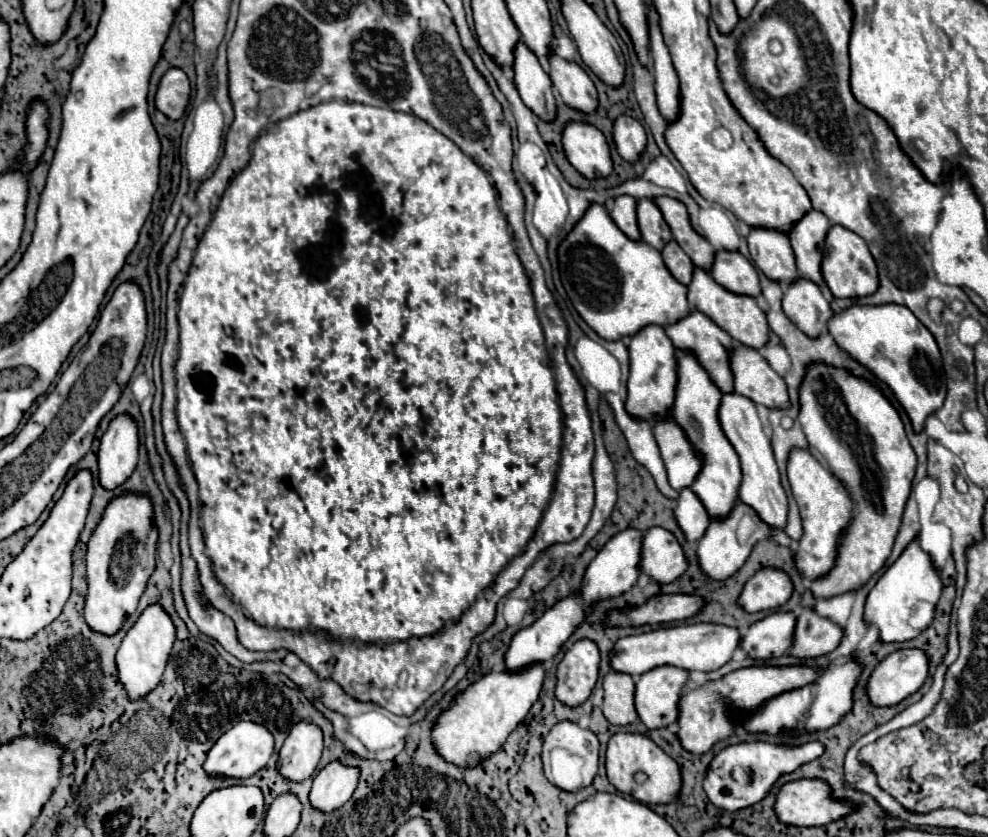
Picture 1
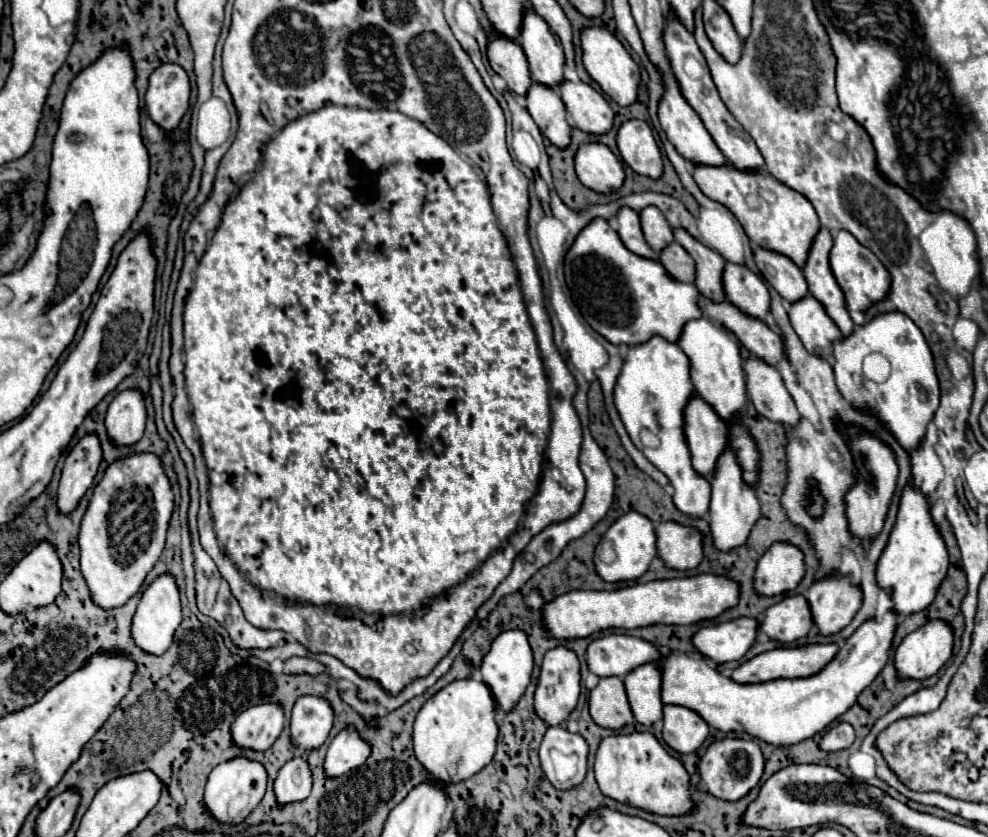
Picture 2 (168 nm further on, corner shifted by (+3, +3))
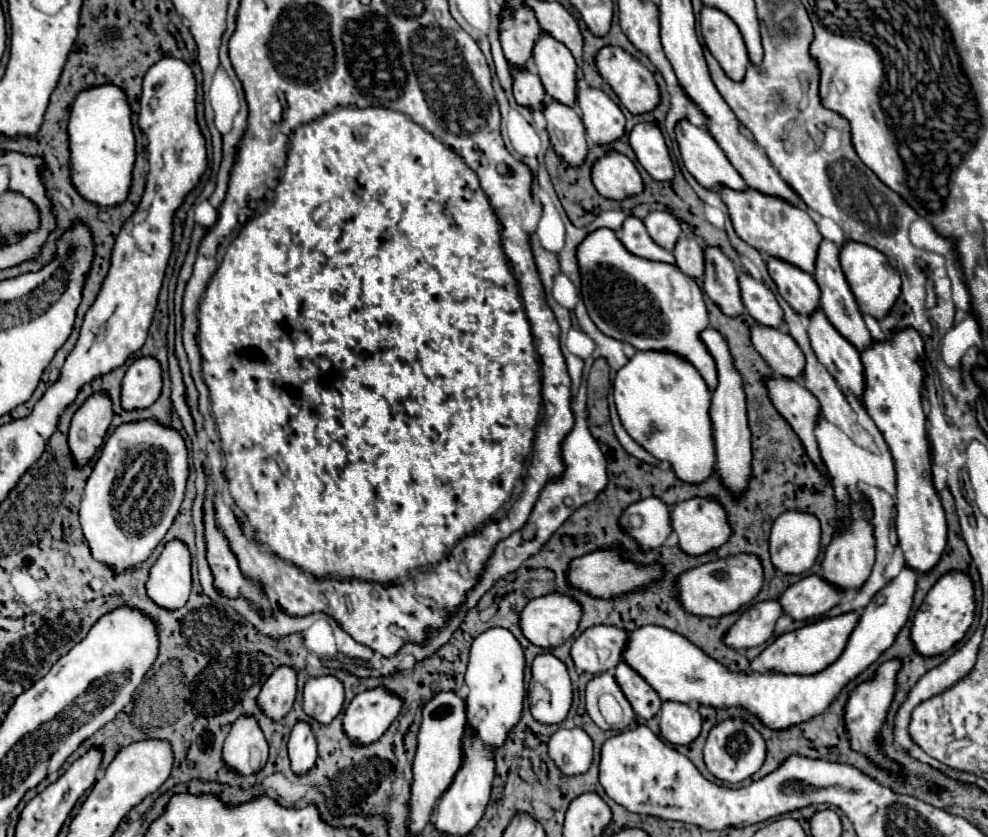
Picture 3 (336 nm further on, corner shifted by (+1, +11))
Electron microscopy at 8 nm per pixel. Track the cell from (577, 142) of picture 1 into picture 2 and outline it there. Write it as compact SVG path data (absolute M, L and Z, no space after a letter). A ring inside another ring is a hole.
M583 142L575 154L575 172L579 180L595 192L613 192L621 188L625 172L619 158L601 142Z

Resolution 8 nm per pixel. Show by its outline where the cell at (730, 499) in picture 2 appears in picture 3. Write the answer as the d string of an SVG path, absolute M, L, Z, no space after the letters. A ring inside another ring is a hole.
M707 328L701 334L705 346L709 348L711 356L717 364L719 374L719 386L713 392L711 398L711 420L713 420L713 438L715 438L715 450L717 450L717 474L723 478L723 482L729 486L733 494L741 494L751 478L751 434L747 426L747 408L745 408L745 392L741 376L737 374L727 342L725 338L713 330Z

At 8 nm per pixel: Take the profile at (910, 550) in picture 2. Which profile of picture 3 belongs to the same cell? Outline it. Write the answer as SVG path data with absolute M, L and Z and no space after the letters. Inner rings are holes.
M913 328L899 330L891 340L873 342L871 348L861 352L865 366L863 404L881 430L897 470L897 540L905 552L905 564L917 572L929 572L945 550L947 522L939 494L931 482L931 454L925 438L925 414L921 408L921 388L925 378L921 358L923 340Z

